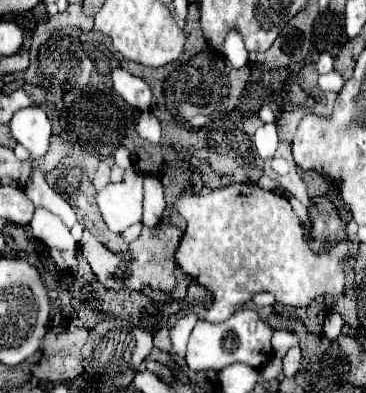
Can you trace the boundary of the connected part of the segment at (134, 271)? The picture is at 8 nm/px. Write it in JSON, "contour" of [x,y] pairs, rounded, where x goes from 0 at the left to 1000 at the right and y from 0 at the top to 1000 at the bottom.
{"contour":[[[437,567],[432,578],[415,578],[415,583],[393,578],[388,598],[372,613],[361,613],[350,623],[350,639],[339,639],[339,644],[317,644],[317,639],[295,634],[251,593],[235,593],[224,603],[219,634],[235,649],[251,690],[262,695],[262,705],[273,710],[279,725],[311,730],[317,740],[322,735],[372,735],[377,740],[388,725],[410,725],[415,735],[464,740],[481,725],[481,710],[475,710],[481,669],[470,664],[470,654],[475,654],[475,639],[481,639],[492,608],[497,608],[497,588],[486,578]]]}

